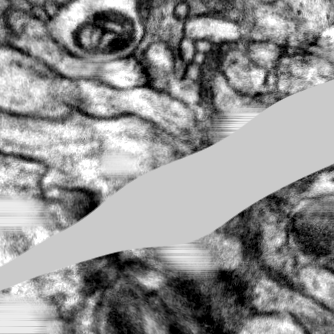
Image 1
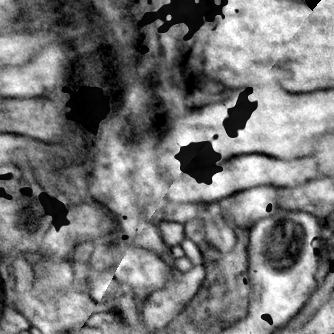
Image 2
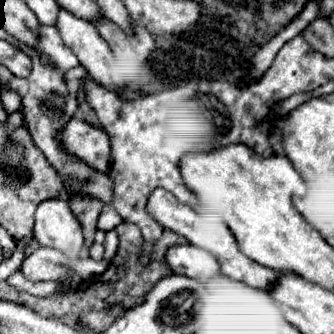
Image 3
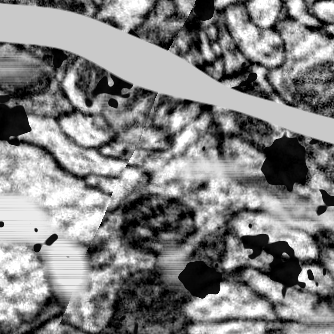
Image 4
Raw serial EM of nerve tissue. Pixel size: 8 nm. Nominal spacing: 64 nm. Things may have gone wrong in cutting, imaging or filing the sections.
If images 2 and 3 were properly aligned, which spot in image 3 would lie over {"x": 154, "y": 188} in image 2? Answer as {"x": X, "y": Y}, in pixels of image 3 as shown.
{"x": 158, "y": 170}

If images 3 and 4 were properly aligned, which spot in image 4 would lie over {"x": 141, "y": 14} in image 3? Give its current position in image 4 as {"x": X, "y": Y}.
{"x": 251, "y": 296}

